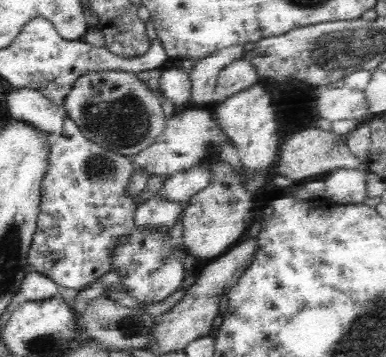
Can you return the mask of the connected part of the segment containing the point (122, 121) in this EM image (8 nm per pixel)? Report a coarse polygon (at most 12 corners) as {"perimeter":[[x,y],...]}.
{"perimeter":[[135,72],[85,74],[65,110],[119,155],[147,149],[166,124]]}

